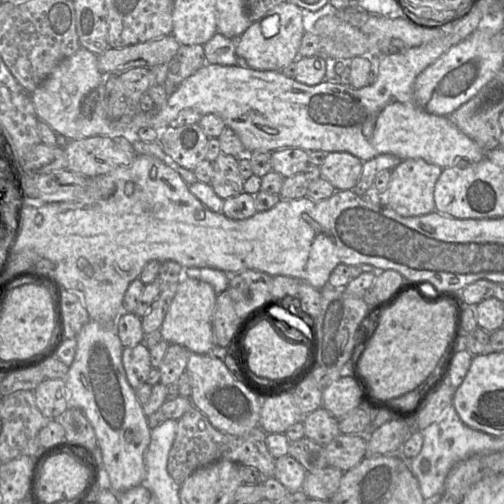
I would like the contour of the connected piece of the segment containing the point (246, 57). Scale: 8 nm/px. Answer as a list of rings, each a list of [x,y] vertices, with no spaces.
[[[291,3],[276,5],[237,39],[236,54],[247,67],[260,71],[281,71],[298,58],[298,50],[305,34],[303,28],[303,9]]]

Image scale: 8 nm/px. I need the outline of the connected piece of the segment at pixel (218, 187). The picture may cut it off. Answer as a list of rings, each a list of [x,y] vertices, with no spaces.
[[[221,153],[213,161],[214,177],[210,183],[214,192],[223,200],[243,193],[245,180],[239,171],[239,159]]]

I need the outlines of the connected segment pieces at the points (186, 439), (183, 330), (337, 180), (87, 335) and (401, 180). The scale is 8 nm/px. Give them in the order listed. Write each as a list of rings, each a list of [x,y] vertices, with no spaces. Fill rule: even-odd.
[[[191,407],[177,420],[177,431],[169,451],[167,471],[173,480],[181,485],[195,470],[218,460],[229,460],[238,465],[255,467],[264,478],[273,477],[276,459],[267,448],[266,435],[260,427],[243,435],[226,434],[216,429],[201,411]]]
[[[183,277],[160,328],[162,339],[169,344],[185,347],[191,353],[208,354],[215,346],[212,330],[212,315],[217,299],[213,287],[203,281]]]
[[[347,152],[328,153],[320,166],[320,176],[330,182],[336,191],[353,190],[359,181],[363,168],[363,161]]]
[[[90,320],[76,336],[77,348],[74,360],[65,377],[69,393],[69,407],[79,408],[94,428],[101,450],[104,468],[113,491],[125,491],[141,485],[146,475],[144,455],[150,443],[151,428],[135,390],[129,384],[122,363],[123,345],[113,327],[103,327]]]
[[[404,159],[392,171],[384,203],[403,217],[436,211],[434,187],[442,168],[423,159]]]

